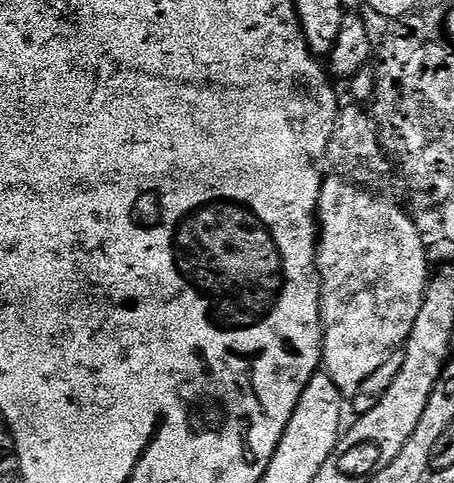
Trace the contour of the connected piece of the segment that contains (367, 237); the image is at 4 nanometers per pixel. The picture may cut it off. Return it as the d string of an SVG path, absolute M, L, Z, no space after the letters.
M348 102L348 105L341 107L336 114L336 125L334 134L330 138L330 146L326 157L326 171L322 176L320 185L320 207L318 209L318 247L316 249L316 275L320 278L320 325L324 327L324 354L322 357L323 371L338 386L341 397L351 398L358 394L358 386L386 362L388 355L394 351L403 349L407 345L410 334L414 330L414 322L418 318L418 310L422 310L424 292L428 289L430 271L428 272L429 249L425 247L413 217L402 205L396 201L396 192L392 189L392 168L389 157L381 148L380 138L377 129L372 129L372 120L363 112L365 110L359 103Z

